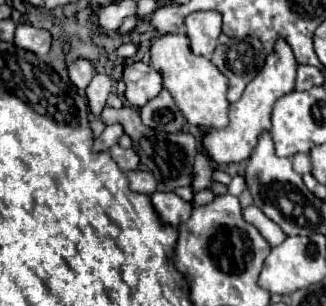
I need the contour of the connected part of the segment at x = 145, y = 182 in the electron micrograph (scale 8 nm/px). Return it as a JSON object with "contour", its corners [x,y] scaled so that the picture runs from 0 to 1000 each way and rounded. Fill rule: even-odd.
{"contour":[[[414,552],[414,559],[396,559],[390,578],[396,578],[396,605],[402,605],[408,624],[445,631],[445,637],[475,631],[475,598],[482,598],[482,592],[475,592],[475,578],[469,578],[457,559],[426,559],[426,552]]]}

